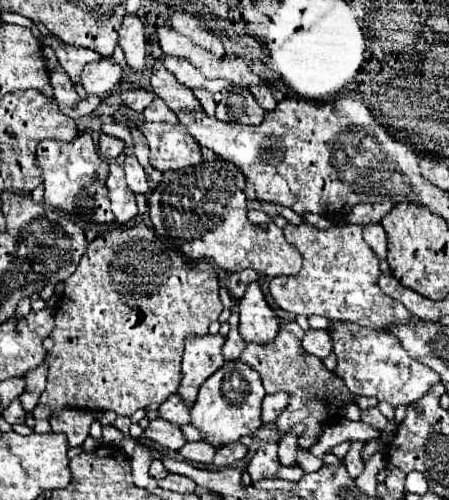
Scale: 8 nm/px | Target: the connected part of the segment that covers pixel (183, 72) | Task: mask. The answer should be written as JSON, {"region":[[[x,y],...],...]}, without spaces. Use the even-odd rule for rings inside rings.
{"region":[[[166,55],[164,57],[164,67],[168,69],[168,71],[172,71],[174,73],[174,77],[182,83],[182,85],[186,85],[186,87],[190,87],[190,89],[198,89],[198,87],[202,87],[202,89],[206,89],[206,91],[210,91],[210,93],[218,93],[218,91],[222,91],[224,89],[224,81],[210,81],[210,79],[206,79],[202,73],[198,73],[192,65],[190,65],[190,61],[186,61],[186,59],[178,59],[178,57],[172,57],[172,55]]]}

